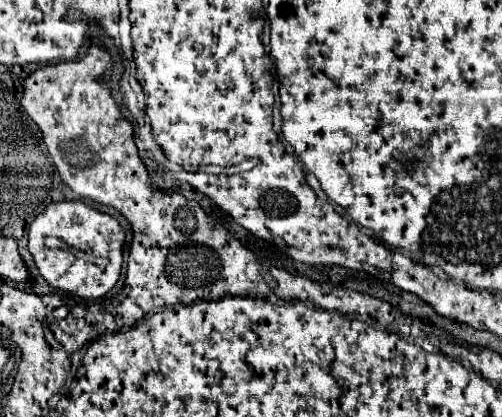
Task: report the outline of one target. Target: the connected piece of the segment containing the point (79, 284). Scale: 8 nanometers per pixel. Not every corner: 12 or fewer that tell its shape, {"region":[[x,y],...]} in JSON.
{"region":[[82,201],[30,223],[40,275],[103,298],[124,261],[122,225]]}

